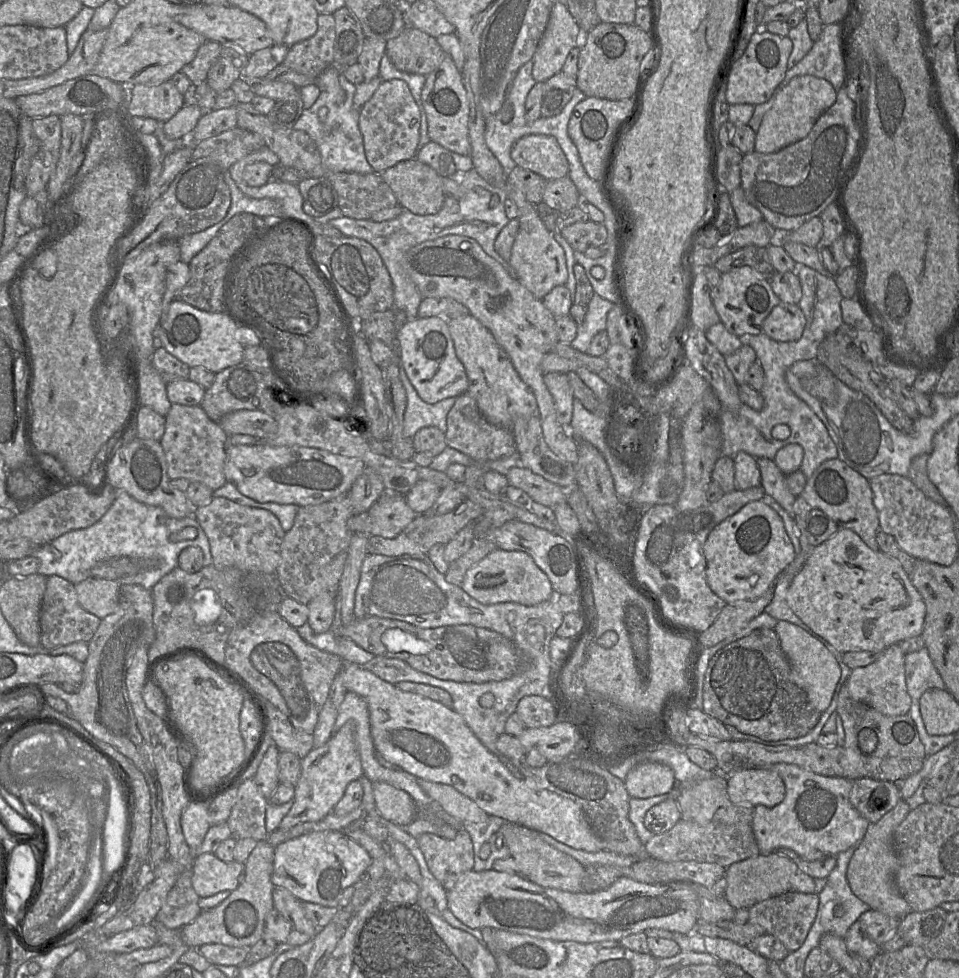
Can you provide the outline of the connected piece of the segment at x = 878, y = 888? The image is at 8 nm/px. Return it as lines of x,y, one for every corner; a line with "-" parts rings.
904,799
875,823
870,823
865,836
857,845
847,869
847,881
853,894
866,903
870,909
890,917
904,918
913,912
899,893
895,884
898,857
893,845
893,833
905,819
911,808

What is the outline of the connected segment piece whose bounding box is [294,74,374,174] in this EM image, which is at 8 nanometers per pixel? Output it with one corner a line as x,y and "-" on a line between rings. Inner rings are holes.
340,74
339,83
345,91
345,101
342,104
336,104
332,101
330,94
321,91
315,103
310,108
303,110
294,128
306,132
314,140
321,155
322,165
327,171
373,173
373,168
365,156
363,138
358,126
360,110
353,106
356,86
342,74
-
322,107
328,110
326,120
323,122
318,118
318,111

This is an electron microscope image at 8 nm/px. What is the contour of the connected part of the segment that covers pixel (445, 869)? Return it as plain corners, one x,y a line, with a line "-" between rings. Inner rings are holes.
463,828
451,840
425,833
417,842
430,873
446,891
454,887
461,875
473,869
473,843

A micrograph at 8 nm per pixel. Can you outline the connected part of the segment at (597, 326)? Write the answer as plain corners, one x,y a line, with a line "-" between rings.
594,293
584,321
581,325
578,325
577,336
570,346
580,352
586,353
593,337
597,333
606,330
607,316
614,305
614,303

